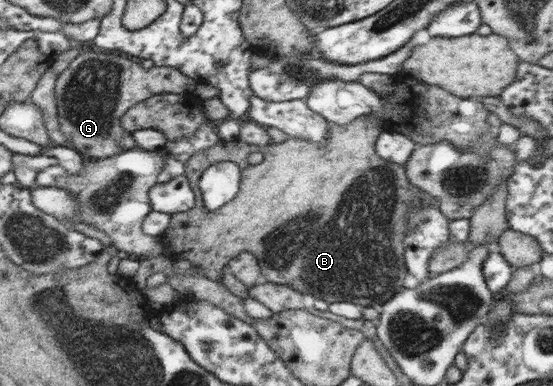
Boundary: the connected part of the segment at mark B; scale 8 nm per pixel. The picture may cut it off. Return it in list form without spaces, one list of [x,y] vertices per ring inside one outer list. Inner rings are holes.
[[[366,114],[346,125],[327,122],[328,140],[318,144],[287,137],[282,143],[255,146],[224,136],[214,147],[196,153],[186,163],[184,174],[194,192],[195,206],[171,216],[166,232],[167,255],[173,261],[188,259],[192,265],[202,267],[210,280],[218,282],[222,281],[224,268],[232,258],[240,252],[250,252],[257,257],[263,280],[268,279],[268,282],[292,286],[303,294],[311,293],[320,299],[328,299],[332,293],[334,297],[330,303],[354,302],[354,297],[378,297],[382,303],[388,301],[402,291],[405,283],[404,239],[408,233],[408,211],[415,205],[414,200],[419,201],[418,195],[424,199],[434,197],[422,193],[420,188],[408,181],[404,165],[378,156],[375,143],[385,131],[378,116]],[[258,153],[262,155],[262,161],[252,165],[248,157]],[[218,162],[236,162],[239,165],[240,187],[232,201],[216,211],[207,211],[198,186],[199,179],[207,167]]]

